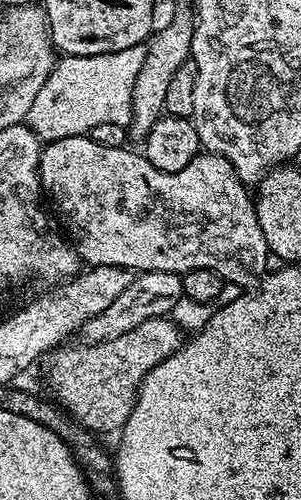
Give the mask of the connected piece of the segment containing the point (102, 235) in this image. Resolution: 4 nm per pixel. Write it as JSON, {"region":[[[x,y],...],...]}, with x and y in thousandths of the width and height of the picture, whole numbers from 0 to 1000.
{"region":[[[296,270],[259,274],[206,274],[189,282],[156,286],[133,308],[133,366],[143,382],[166,388],[189,420],[206,428],[206,444],[226,460],[243,498],[262,510],[269,522],[296,534],[372,532],[422,536],[442,544],[492,546],[498,542],[565,544],[568,548],[611,550],[625,542],[651,542],[658,536],[708,540],[761,570],[784,570],[811,580],[854,570],[864,558],[887,546],[897,502],[870,472],[867,450],[857,448],[847,402],[827,392],[821,370],[787,352],[774,330],[744,314],[721,308],[668,304],[618,332],[585,346],[542,346],[512,336],[492,316],[468,306],[425,300],[422,294],[362,296],[309,284]]]}

